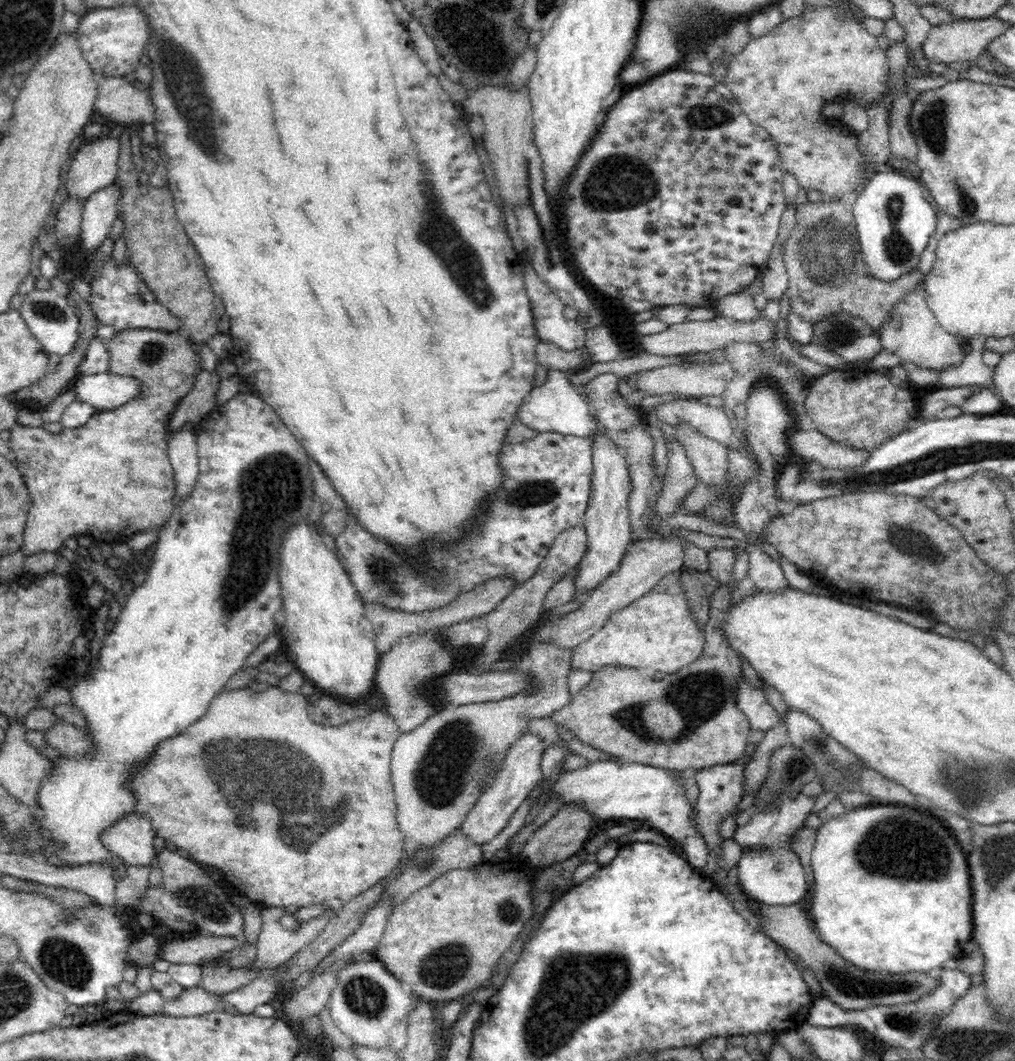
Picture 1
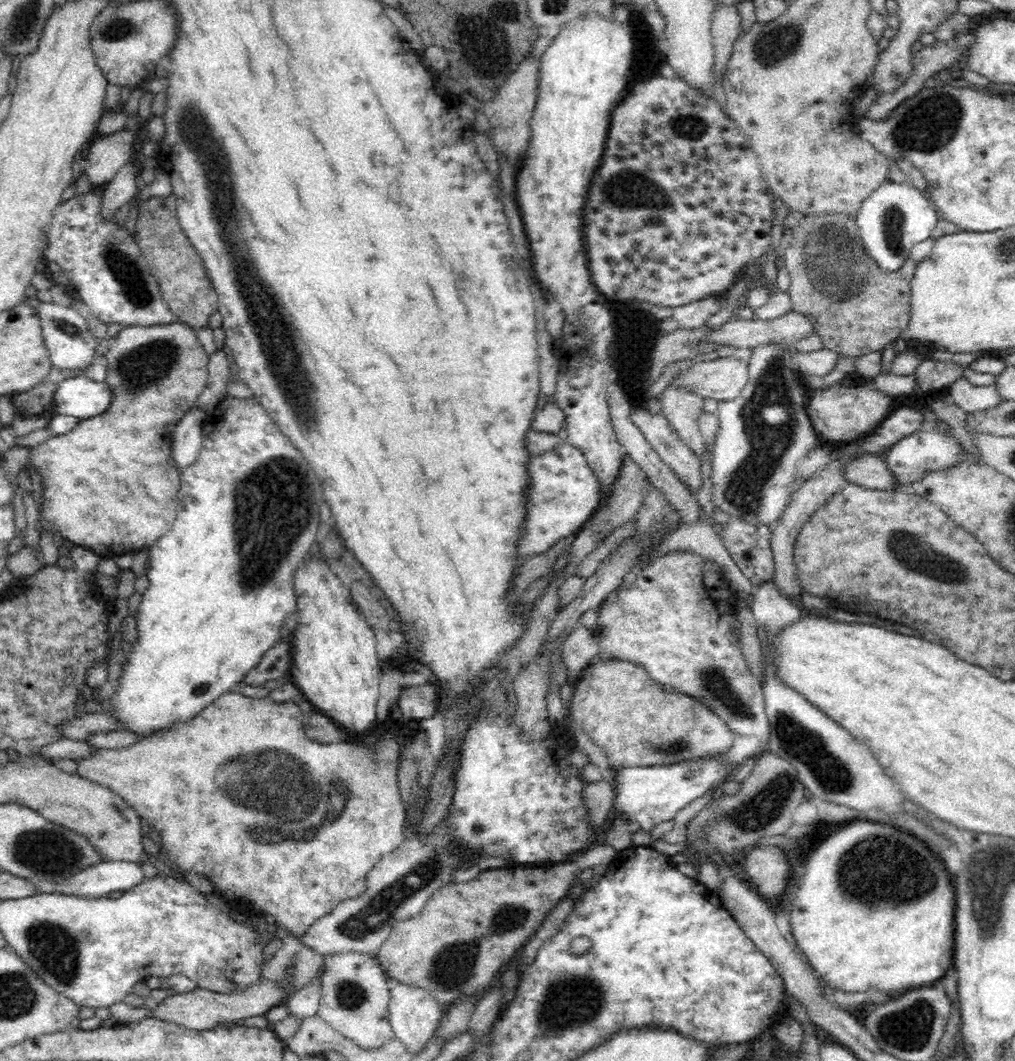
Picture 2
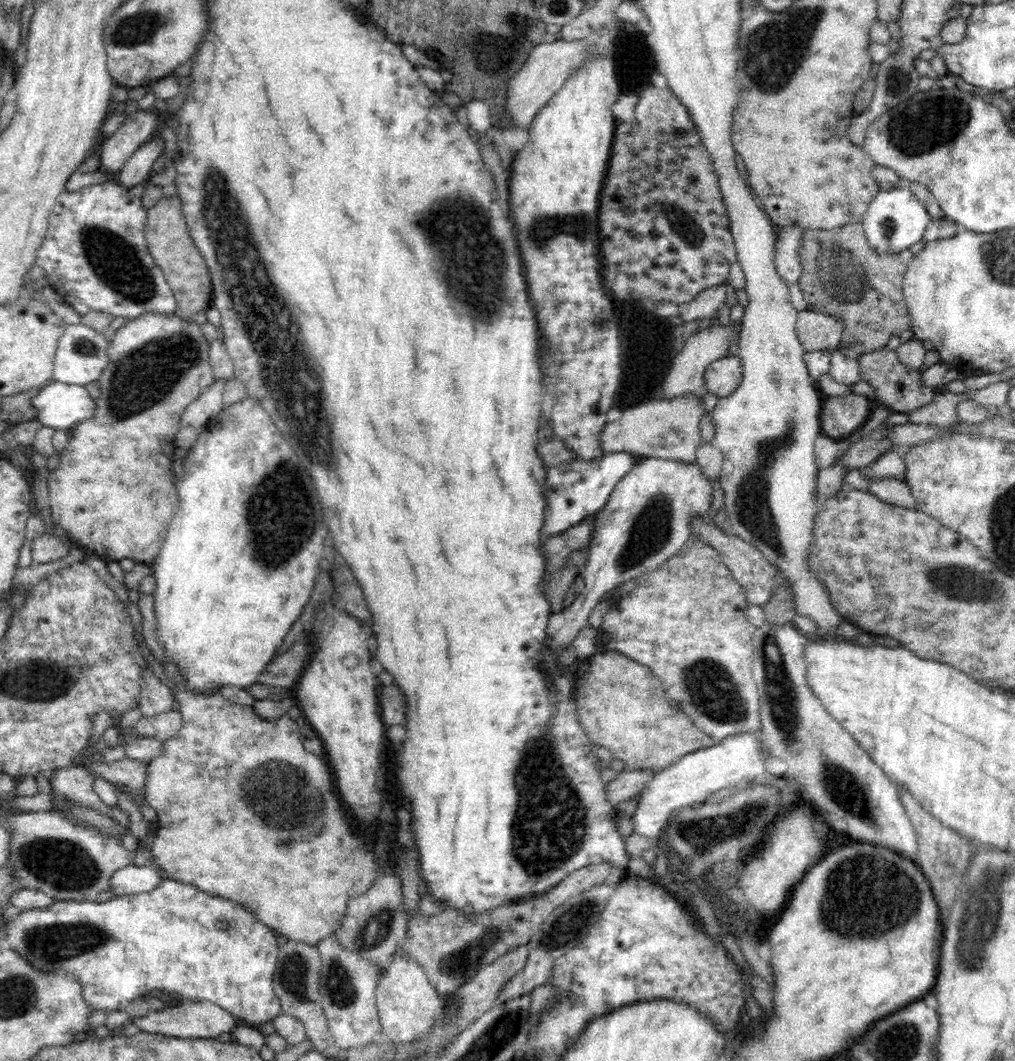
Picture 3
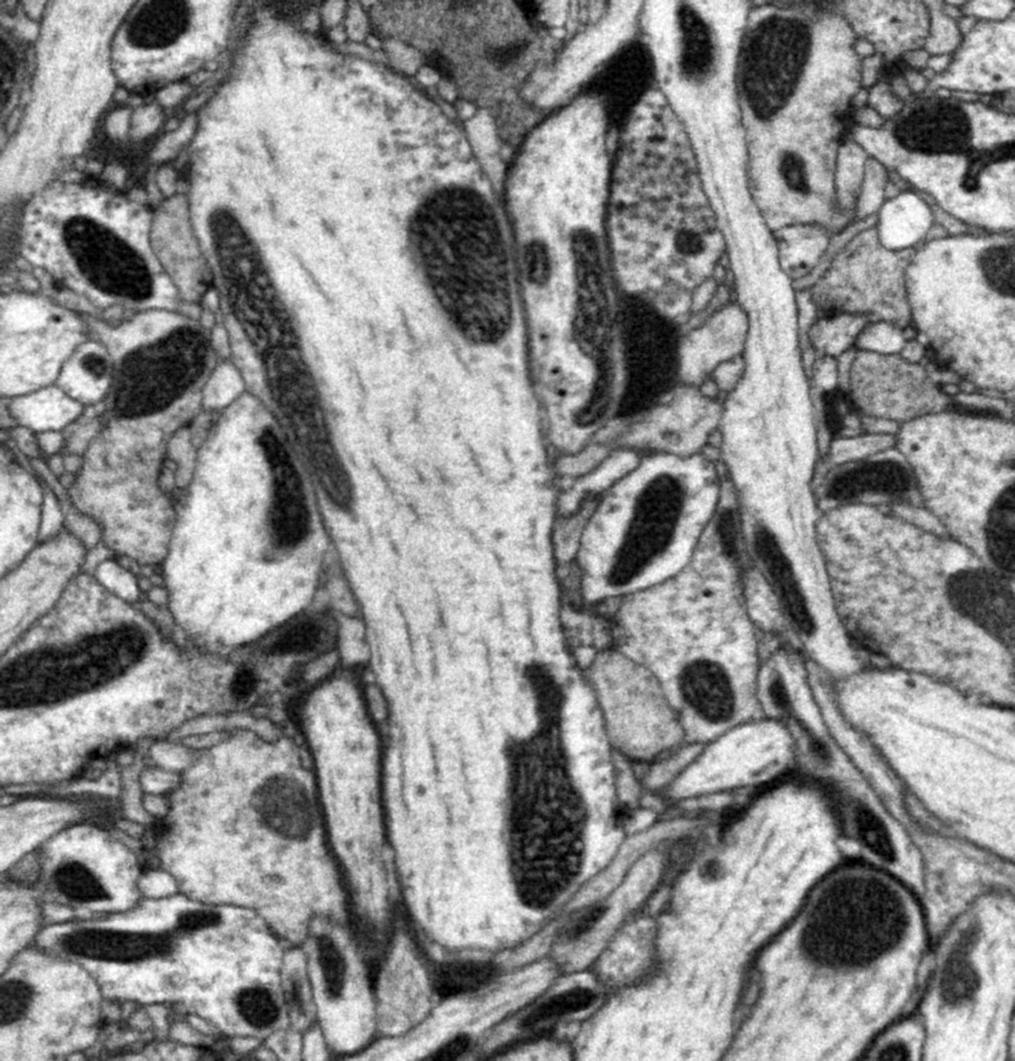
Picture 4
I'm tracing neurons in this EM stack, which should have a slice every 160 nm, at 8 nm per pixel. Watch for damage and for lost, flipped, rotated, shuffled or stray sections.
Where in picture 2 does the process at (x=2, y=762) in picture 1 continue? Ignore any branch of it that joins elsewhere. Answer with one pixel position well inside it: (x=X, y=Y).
(x=111, y=825)

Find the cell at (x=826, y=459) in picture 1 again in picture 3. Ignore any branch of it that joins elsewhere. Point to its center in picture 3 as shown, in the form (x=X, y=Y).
(x=895, y=492)

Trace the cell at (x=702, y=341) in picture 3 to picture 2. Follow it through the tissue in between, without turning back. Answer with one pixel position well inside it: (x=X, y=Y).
(x=682, y=408)

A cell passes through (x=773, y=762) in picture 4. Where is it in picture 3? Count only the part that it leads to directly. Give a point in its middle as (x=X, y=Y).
(x=742, y=759)

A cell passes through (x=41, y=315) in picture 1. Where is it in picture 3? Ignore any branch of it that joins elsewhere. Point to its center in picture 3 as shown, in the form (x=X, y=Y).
(x=82, y=354)

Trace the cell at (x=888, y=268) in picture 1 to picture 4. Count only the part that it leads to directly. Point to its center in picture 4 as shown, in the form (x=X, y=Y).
(x=904, y=222)

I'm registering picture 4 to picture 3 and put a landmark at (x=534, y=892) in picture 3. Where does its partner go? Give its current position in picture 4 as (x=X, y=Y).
(x=534, y=892)

